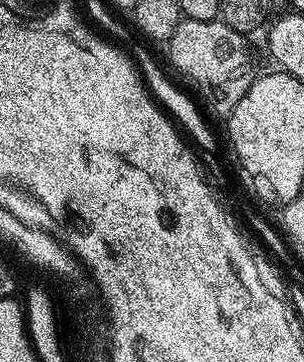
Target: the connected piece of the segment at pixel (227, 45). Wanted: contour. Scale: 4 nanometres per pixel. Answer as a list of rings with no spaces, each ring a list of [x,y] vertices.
[[[183,18],[170,35],[170,60],[191,80],[198,84],[201,103],[211,108],[222,118],[229,117],[230,111],[248,94],[256,78],[254,52],[243,33],[232,30],[221,19],[196,22]]]

